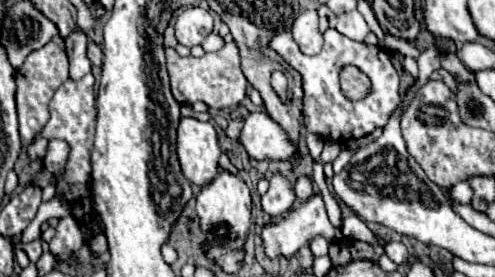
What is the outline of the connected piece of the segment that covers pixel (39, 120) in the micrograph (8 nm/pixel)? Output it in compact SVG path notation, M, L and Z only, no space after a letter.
M54 36L46 46L42 46L40 50L34 50L26 58L24 66L16 72L16 108L18 108L20 136L22 136L24 146L28 146L46 126L50 118L48 102L52 100L58 86L66 80L68 80L68 58L66 58L64 40L60 36Z

